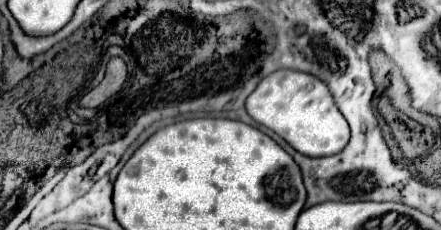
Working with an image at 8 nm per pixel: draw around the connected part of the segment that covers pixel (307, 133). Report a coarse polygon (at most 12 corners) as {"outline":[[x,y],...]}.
{"outline":[[278,69],[246,99],[298,153],[342,151],[350,127],[328,85]]}

